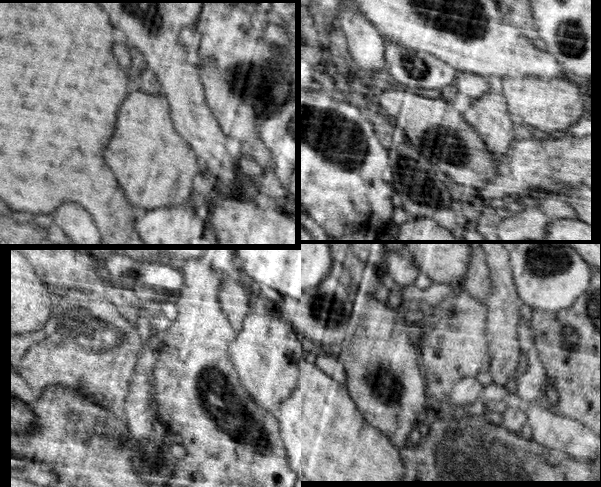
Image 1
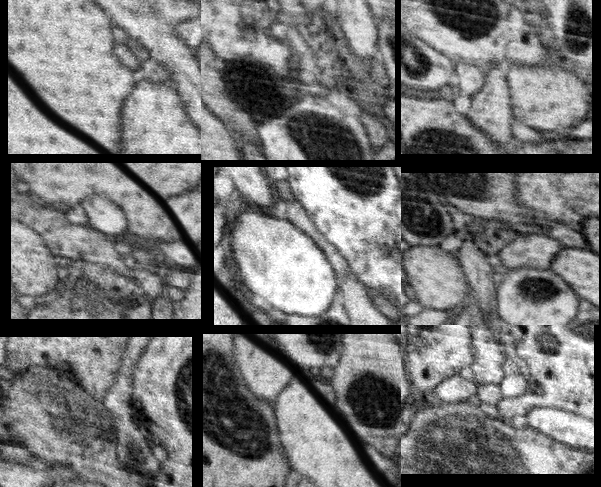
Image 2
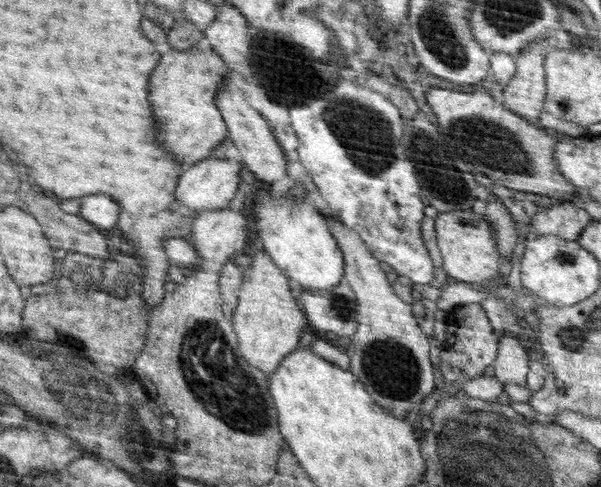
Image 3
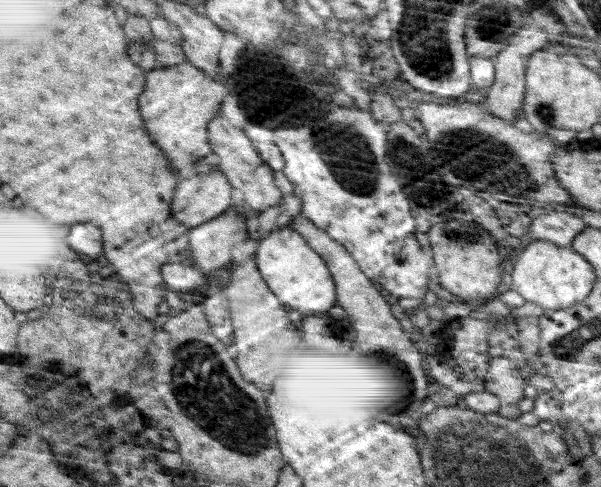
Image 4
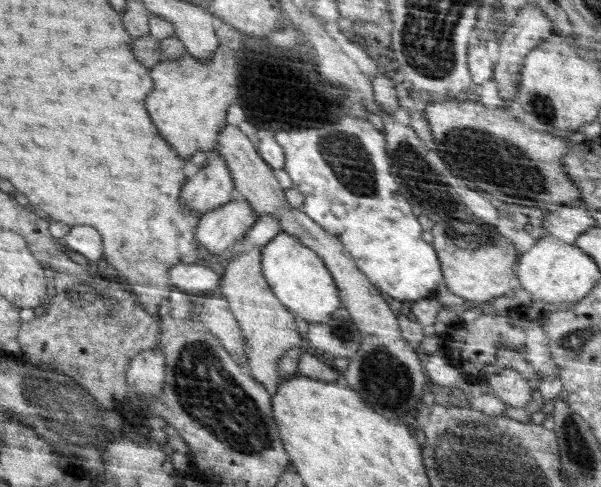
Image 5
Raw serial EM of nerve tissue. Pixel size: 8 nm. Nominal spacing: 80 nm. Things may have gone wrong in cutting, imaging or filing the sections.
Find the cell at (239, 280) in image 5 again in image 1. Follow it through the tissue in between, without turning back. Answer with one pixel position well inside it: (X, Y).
(270, 357)

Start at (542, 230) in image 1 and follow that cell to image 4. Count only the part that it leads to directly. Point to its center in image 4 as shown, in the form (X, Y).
(561, 228)

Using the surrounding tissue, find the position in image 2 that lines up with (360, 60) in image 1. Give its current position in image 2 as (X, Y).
(359, 62)

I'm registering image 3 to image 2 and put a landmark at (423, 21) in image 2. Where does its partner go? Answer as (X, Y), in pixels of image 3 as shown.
(460, 19)

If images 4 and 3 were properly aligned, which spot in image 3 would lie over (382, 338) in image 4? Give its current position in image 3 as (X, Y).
(391, 323)

